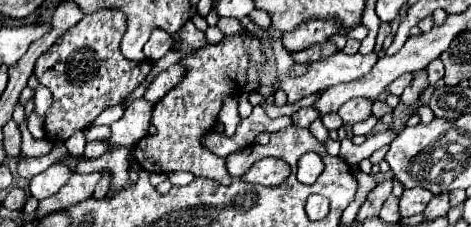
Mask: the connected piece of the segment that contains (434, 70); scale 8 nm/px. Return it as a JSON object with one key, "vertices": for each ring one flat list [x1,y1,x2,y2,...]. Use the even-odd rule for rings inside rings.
{"vertices":[[436,58,434,62,430,62,426,70,428,70,428,80,430,80,430,84,436,84,436,82,444,76,444,64,442,64,440,58]]}

